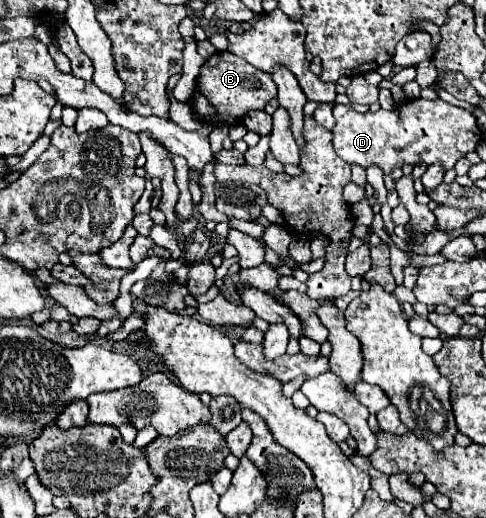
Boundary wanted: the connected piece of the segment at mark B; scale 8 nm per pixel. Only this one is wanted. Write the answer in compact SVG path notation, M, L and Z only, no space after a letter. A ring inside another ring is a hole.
M215 52L209 60L201 66L197 76L195 92L191 96L191 110L197 120L205 124L239 124L243 122L249 110L263 110L265 104L277 96L277 86L273 84L271 74L253 68L249 62L233 56L231 52Z

